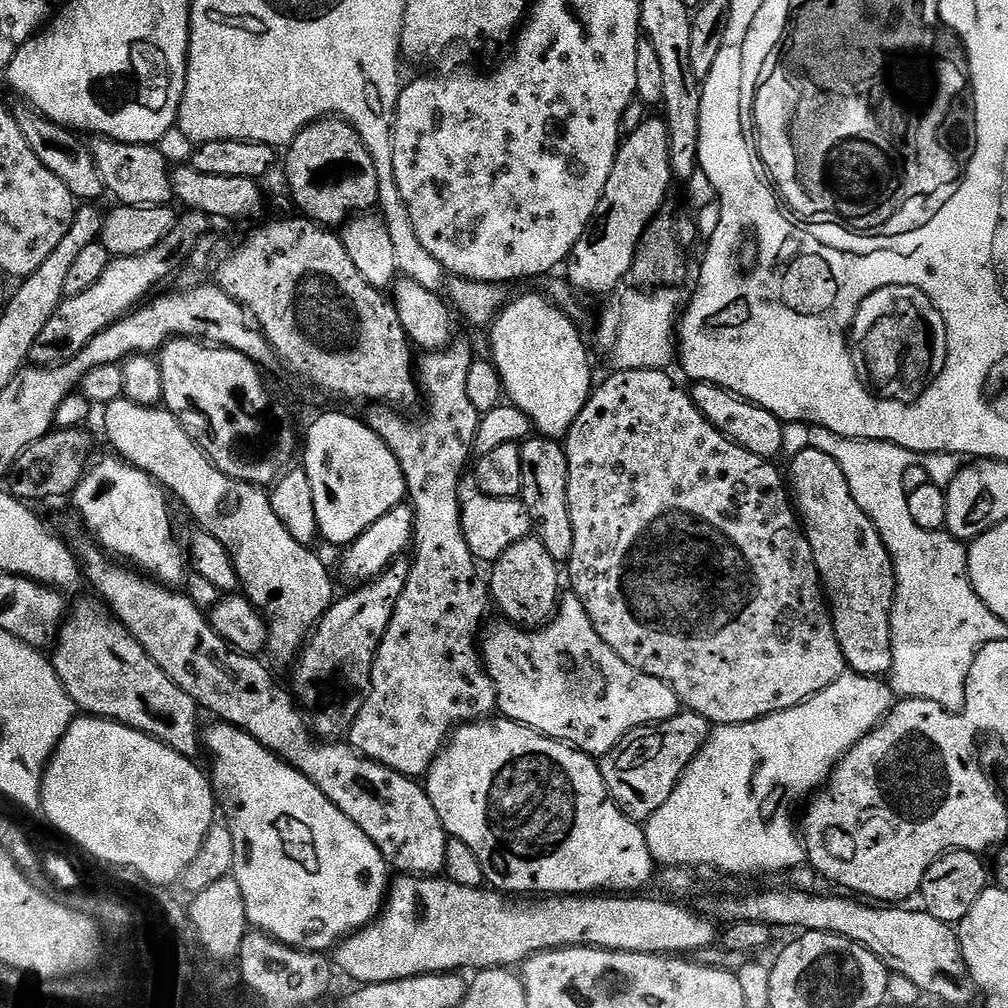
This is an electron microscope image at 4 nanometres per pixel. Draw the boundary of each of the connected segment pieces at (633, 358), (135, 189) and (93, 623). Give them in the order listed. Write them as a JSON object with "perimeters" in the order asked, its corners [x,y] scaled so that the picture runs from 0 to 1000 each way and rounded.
{"perimeters":[[[[623,284],[611,292],[616,294],[608,296],[599,313],[599,321],[607,332],[606,364],[610,368],[666,366],[673,353],[673,318],[685,297],[684,287],[681,287],[672,284],[639,289]]],[[[92,134],[86,140],[106,193],[124,206],[162,206],[172,201],[169,162],[154,143],[130,143]]],[[[90,594],[70,600],[69,613],[63,616],[55,634],[56,648],[50,651],[72,699],[80,707],[98,710],[100,714],[113,714],[151,730],[177,748],[197,751],[200,718],[194,715],[196,699],[159,664],[157,657],[145,649],[143,642],[98,594]]]]}

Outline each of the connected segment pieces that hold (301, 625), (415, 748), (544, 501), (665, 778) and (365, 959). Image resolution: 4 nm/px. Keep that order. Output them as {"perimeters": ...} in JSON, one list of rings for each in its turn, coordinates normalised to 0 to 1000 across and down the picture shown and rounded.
{"perimeters":[[[[120,395],[106,402],[102,409],[103,429],[115,447],[112,449],[134,464],[140,464],[146,472],[152,472],[174,495],[176,492],[187,503],[188,510],[198,519],[197,523],[201,527],[216,534],[216,538],[220,538],[220,542],[229,547],[230,561],[234,563],[241,590],[245,591],[252,602],[259,604],[264,612],[265,650],[270,650],[278,659],[289,660],[330,597],[329,575],[325,572],[327,564],[320,561],[307,541],[297,540],[288,526],[284,526],[284,522],[276,518],[276,510],[272,510],[267,489],[261,483],[228,474],[210,461],[192,434],[180,423],[179,414],[174,408],[159,403],[142,405]]],[[[452,335],[439,347],[425,347],[418,353],[421,354],[415,357],[415,385],[420,396],[421,393],[425,396],[421,418],[416,421],[413,417],[404,417],[401,414],[404,412],[385,403],[370,404],[369,410],[363,413],[365,422],[381,436],[399,462],[405,483],[404,495],[412,512],[413,549],[408,549],[409,564],[403,585],[399,585],[399,593],[395,593],[391,613],[387,613],[387,621],[373,647],[361,699],[343,731],[344,737],[364,754],[410,772],[424,771],[433,750],[453,720],[479,714],[493,705],[492,686],[484,666],[480,664],[478,647],[474,642],[484,599],[486,603],[486,583],[481,576],[479,579],[472,575],[474,558],[466,550],[466,542],[462,542],[456,513],[456,475],[463,464],[465,467],[470,452],[470,435],[478,412],[470,399],[466,399],[466,391],[462,391],[462,375],[466,375],[470,350],[462,338]]],[[[525,435],[516,441],[518,482],[515,495],[526,506],[528,526],[532,535],[542,542],[546,554],[562,558],[569,546],[569,522],[565,522],[563,501],[563,452],[559,439],[548,435]]],[[[676,705],[669,712],[658,714],[656,718],[642,722],[630,722],[625,728],[609,740],[594,755],[595,767],[603,781],[603,787],[607,789],[607,795],[627,813],[642,815],[653,803],[661,800],[661,792],[669,788],[673,776],[679,770],[679,765],[685,760],[685,756],[692,749],[694,742],[702,735],[704,719],[700,712],[696,712],[691,706]]],[[[400,867],[394,868],[392,872],[388,874],[385,888],[381,895],[381,900],[377,902],[376,910],[369,914],[369,916],[365,917],[364,920],[358,921],[357,924],[350,926],[349,928],[342,930],[337,934],[336,937],[333,938],[331,941],[331,956],[334,961],[337,960],[342,964],[343,967],[346,968],[349,972],[354,972],[352,975],[354,977],[360,978],[362,976],[374,976],[375,974],[391,974],[392,972],[402,972],[403,970],[407,970],[408,968],[423,968],[426,964],[446,964],[451,965],[453,962],[460,962],[456,960],[464,960],[468,959],[468,962],[475,962],[478,960],[502,960],[505,958],[516,958],[519,957],[521,952],[525,952],[529,946],[532,944],[541,944],[542,942],[546,942],[547,940],[600,940],[601,942],[605,942],[606,944],[632,944],[633,946],[645,946],[646,948],[661,948],[664,946],[690,946],[687,944],[691,944],[691,946],[697,945],[699,942],[705,941],[707,938],[711,936],[712,933],[712,921],[709,916],[703,910],[697,907],[691,907],[686,905],[683,901],[678,901],[678,896],[675,895],[664,895],[662,892],[659,893],[646,893],[645,890],[639,889],[643,887],[560,887],[555,891],[540,891],[537,897],[507,897],[507,892],[501,891],[497,886],[491,883],[481,883],[480,881],[467,881],[466,879],[454,879],[449,873],[443,871],[432,871],[432,870],[422,870],[422,869],[402,869]]]]}

